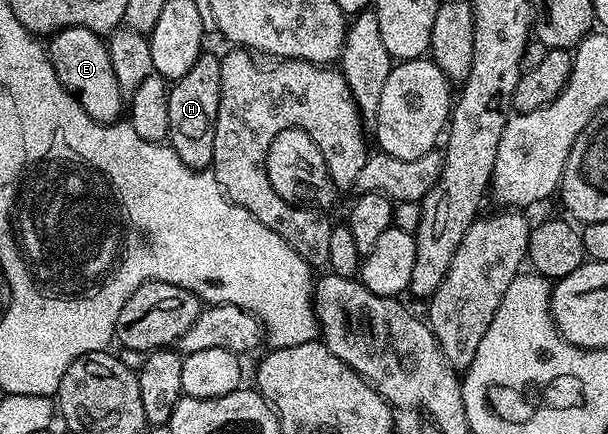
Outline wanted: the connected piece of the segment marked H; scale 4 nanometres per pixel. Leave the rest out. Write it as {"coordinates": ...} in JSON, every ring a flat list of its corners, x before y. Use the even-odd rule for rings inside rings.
{"coordinates":[[204,52,197,64,185,72,185,76,174,79,167,91,169,104,169,145,189,168,205,170,213,160,213,136,217,124,217,108,221,104,220,55]]}

